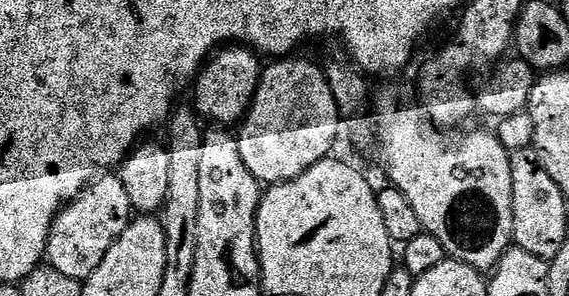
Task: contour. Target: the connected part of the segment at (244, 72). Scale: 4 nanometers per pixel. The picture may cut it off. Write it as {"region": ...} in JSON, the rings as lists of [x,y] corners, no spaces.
{"region":[[[226,45],[215,51],[214,54],[206,60],[202,70],[198,72],[192,83],[195,103],[193,103],[193,106],[197,108],[203,116],[206,114],[207,117],[214,122],[211,124],[230,125],[226,123],[234,123],[233,125],[238,125],[246,118],[246,113],[252,105],[254,94],[258,88],[258,79],[262,75],[263,64],[261,62],[258,63],[257,58],[259,59],[259,56],[245,45]]]}

